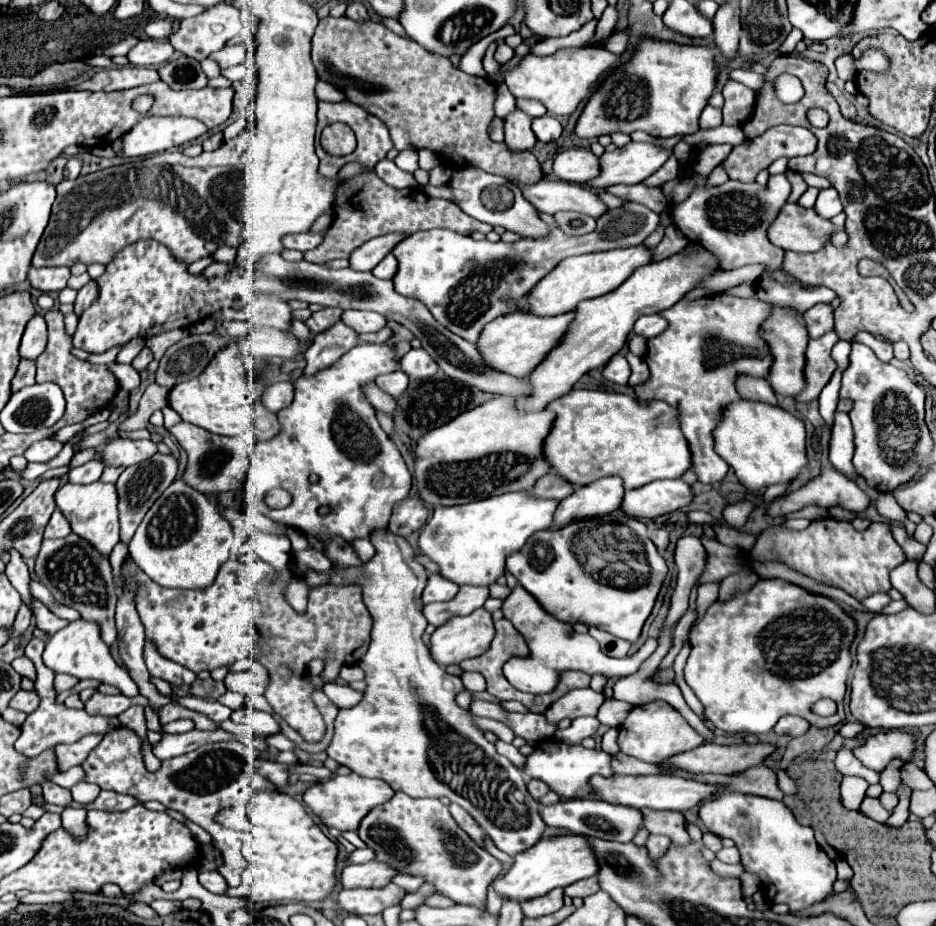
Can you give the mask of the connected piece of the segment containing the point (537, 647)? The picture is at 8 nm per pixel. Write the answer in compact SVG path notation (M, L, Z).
M516 585L512 589L512 593L504 599L502 611L504 611L504 617L520 631L520 635L524 637L524 641L526 641L526 645L530 649L530 653L526 657L512 657L512 659L506 661L504 677L518 691L532 693L532 695L550 693L558 685L560 673L562 671L570 671L570 669L584 671L588 675L602 675L606 679L632 675L632 673L638 671L640 663L658 645L657 640L654 637L650 637L640 647L640 651L636 655L630 655L630 657L624 657L624 659L612 659L612 657L608 657L608 655L604 655L600 651L600 645L588 633L576 633L570 623L558 621L554 615L544 611L542 605L528 591L524 591L520 585Z

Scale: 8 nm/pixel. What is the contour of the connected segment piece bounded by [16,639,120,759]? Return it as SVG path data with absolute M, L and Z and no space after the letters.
M32 639L26 645L26 655L30 657L30 661L36 665L36 691L40 695L40 707L28 715L28 719L22 723L22 735L16 739L16 751L28 759L36 757L38 753L42 753L44 749L50 749L58 743L74 743L78 739L82 739L84 735L90 733L100 733L106 735L110 729L120 727L118 717L104 717L104 715L88 715L86 711L78 711L78 709L68 709L64 705L58 705L56 699L56 691L52 689L52 681L54 675L50 675L50 669L42 663L42 639Z

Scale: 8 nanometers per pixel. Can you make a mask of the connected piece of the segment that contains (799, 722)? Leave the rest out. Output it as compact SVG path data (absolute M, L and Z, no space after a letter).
M786 715L782 717L776 725L774 725L774 731L778 735L790 735L790 737L798 737L798 735L804 735L808 731L808 721L802 719L802 717L794 717L794 715Z

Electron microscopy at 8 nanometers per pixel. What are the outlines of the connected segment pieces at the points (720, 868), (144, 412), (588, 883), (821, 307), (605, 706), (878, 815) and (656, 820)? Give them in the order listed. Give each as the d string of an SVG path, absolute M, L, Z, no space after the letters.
M714 859L710 863L710 869L712 873L716 873L718 877L740 877L744 873L744 869L740 869L740 865L724 865L722 861Z
M152 383L146 387L142 399L140 399L140 407L136 411L134 417L128 417L126 421L120 423L120 429L122 431L134 431L134 429L144 429L148 425L148 419L150 415L156 411L156 409L162 409L168 405L168 389Z
M588 877L588 879L580 879L580 881L576 881L576 883L572 883L572 885L568 885L566 889L564 889L564 895L568 895L568 897L588 897L588 895L592 895L592 893L596 893L600 887L598 887L598 879L596 877Z
M818 303L818 305L810 307L804 313L804 323L806 323L806 329L808 329L808 337L810 339L820 337L822 333L826 333L828 329L834 327L832 307L830 305L824 305L824 303Z
M606 699L598 711L598 719L602 725L608 727L620 727L624 723L624 717L628 715L628 709L632 709L630 703L616 701L616 699Z
M866 797L866 799L862 801L860 811L862 811L864 815L868 815L870 819L878 821L878 823L886 823L888 817L890 817L890 811L886 811L886 809L882 807L882 803L880 803L878 799L872 799L872 797Z
M642 809L642 813L648 813L648 833L654 835L666 835L672 839L674 847L686 847L690 843L690 835L684 829L684 815L678 811L652 811Z

